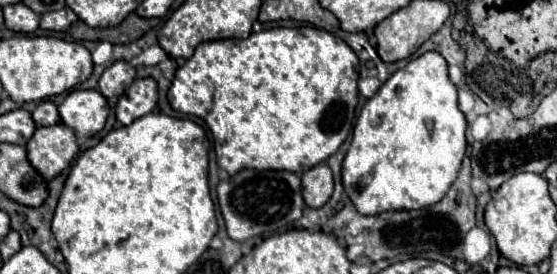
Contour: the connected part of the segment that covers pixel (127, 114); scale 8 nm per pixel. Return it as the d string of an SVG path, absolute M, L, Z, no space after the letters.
M145 77L145 79L135 79L133 85L119 97L115 115L119 123L129 125L137 117L151 113L155 107L157 107L157 81Z

